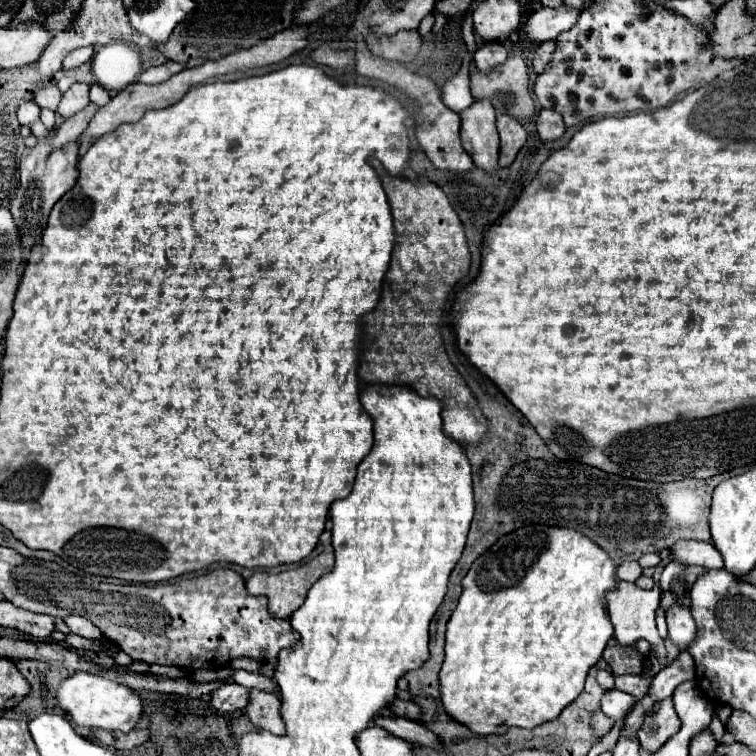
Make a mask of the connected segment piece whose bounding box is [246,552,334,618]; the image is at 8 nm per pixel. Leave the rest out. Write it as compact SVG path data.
M322 552L318 554L314 560L298 566L296 570L288 570L288 572L280 572L280 574L268 574L268 572L254 572L248 580L246 580L246 590L252 596L266 596L268 598L268 612L274 618L290 618L294 610L298 610L298 606L304 604L306 594L310 590L310 586L324 574L330 572L330 568L334 568L334 554L332 552Z

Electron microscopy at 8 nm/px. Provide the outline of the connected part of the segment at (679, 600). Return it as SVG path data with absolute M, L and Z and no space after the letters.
M670 562L660 574L660 588L664 588L662 606L670 608L674 602L682 606L690 606L690 588L702 576L706 568L702 566L686 566L680 562Z

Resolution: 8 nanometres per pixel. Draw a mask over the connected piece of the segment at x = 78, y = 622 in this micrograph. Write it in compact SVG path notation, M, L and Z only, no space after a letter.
M66 616L64 622L68 624L68 628L70 628L72 634L78 634L78 636L84 636L84 638L90 638L90 640L100 640L102 638L102 632L88 618Z

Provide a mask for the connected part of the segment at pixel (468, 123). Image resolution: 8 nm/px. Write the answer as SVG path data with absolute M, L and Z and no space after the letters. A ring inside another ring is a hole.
M476 100L470 108L460 112L462 118L462 146L472 156L474 164L488 172L498 170L500 138L496 130L496 114L490 100Z

